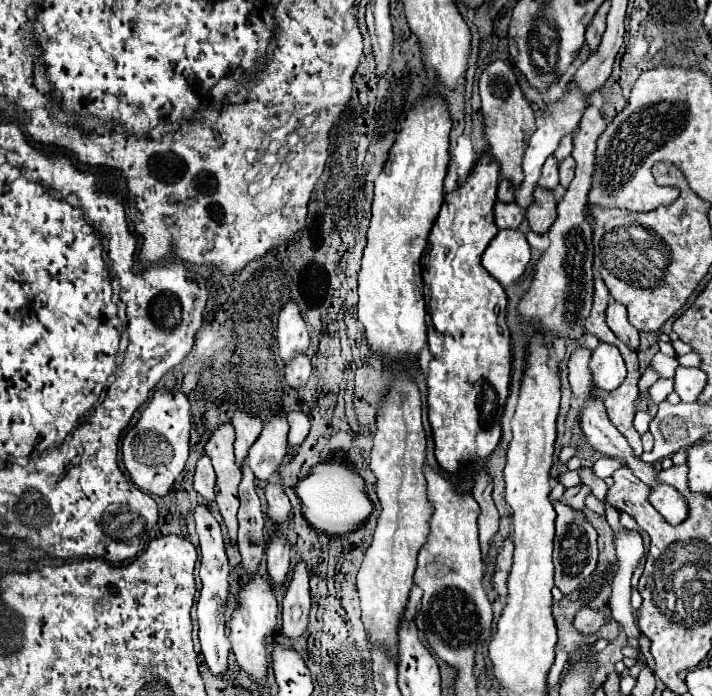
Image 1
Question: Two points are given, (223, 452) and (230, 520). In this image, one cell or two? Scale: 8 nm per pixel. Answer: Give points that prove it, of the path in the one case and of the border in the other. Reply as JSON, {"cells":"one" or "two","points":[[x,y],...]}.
{"cells":"one","points":[[229,499]]}

